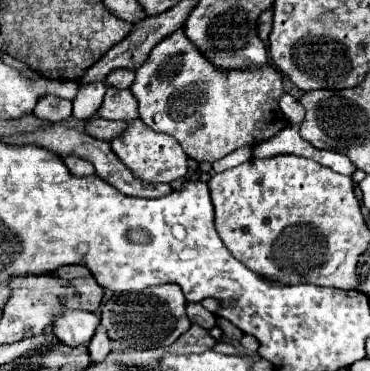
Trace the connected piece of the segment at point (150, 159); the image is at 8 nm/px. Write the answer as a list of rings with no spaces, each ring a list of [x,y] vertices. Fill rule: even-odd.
[[[142,119],[130,121],[124,135],[120,135],[116,141],[110,143],[114,153],[120,157],[120,161],[142,181],[148,183],[170,183],[174,179],[186,177],[188,171],[188,157],[182,151],[180,143],[176,143],[174,137],[162,135],[152,131],[148,125],[144,125]]]

